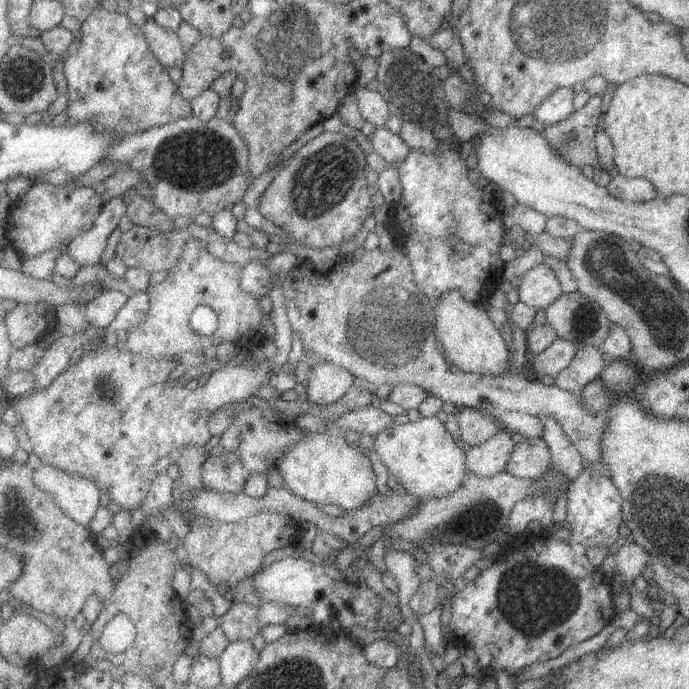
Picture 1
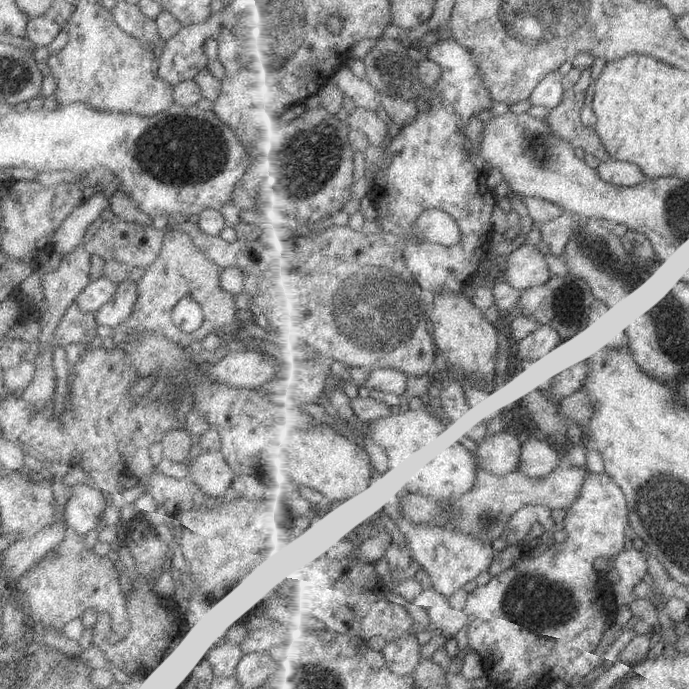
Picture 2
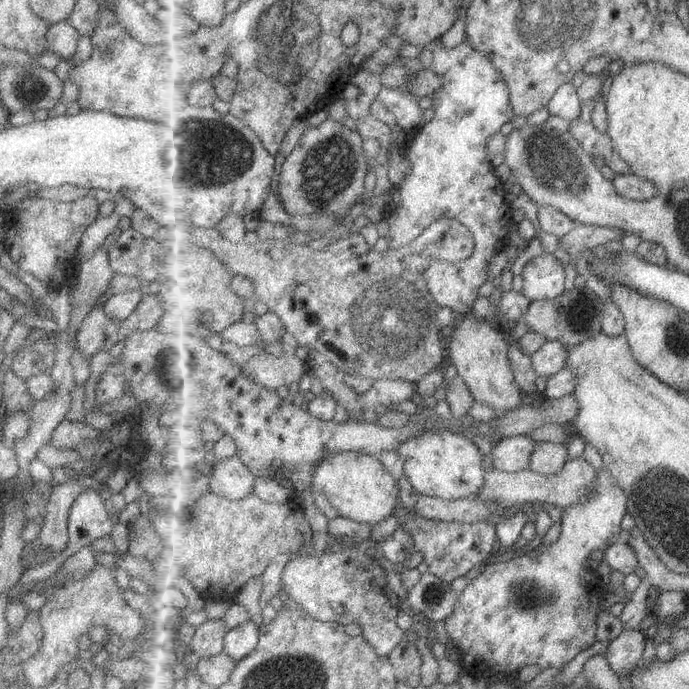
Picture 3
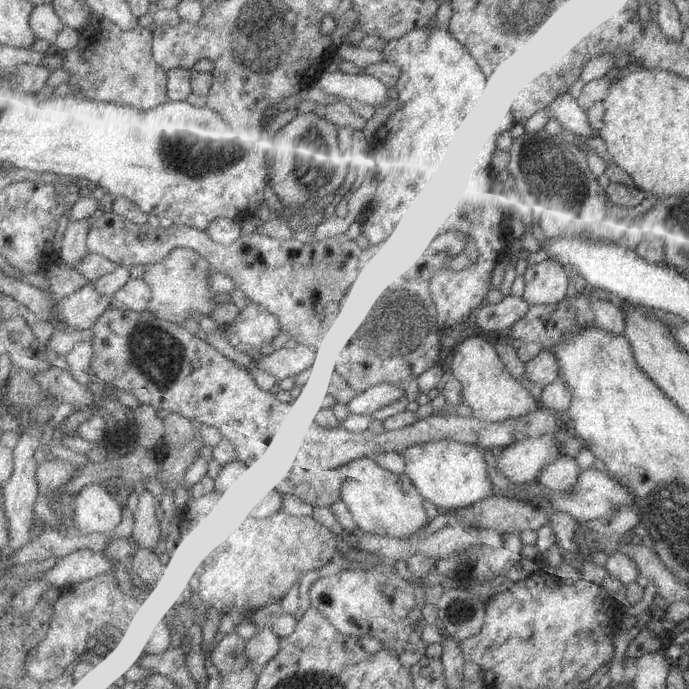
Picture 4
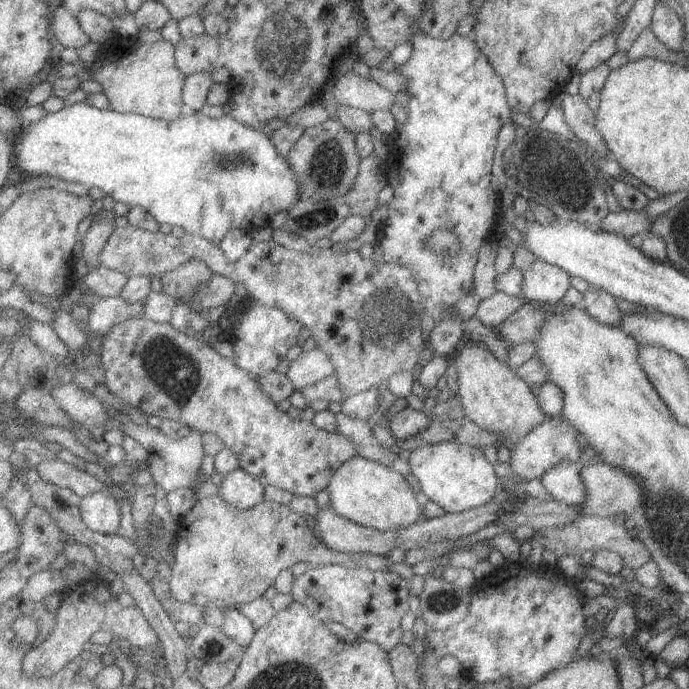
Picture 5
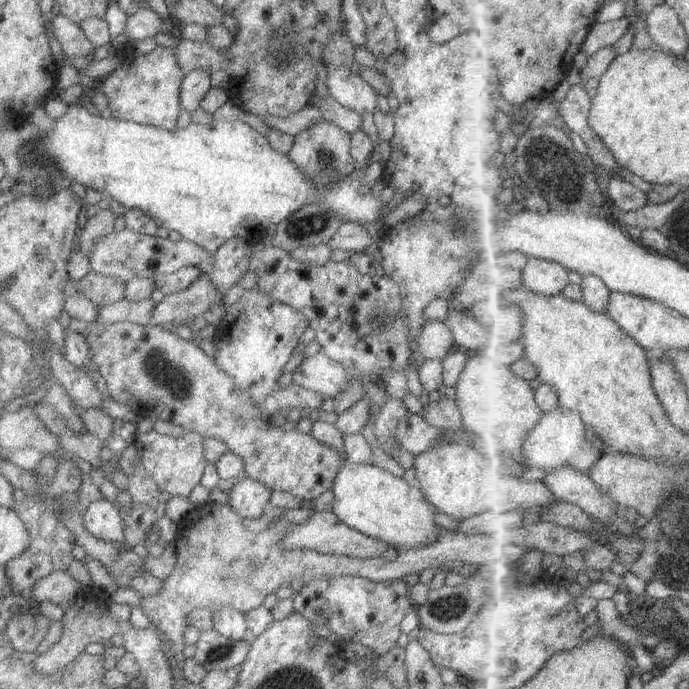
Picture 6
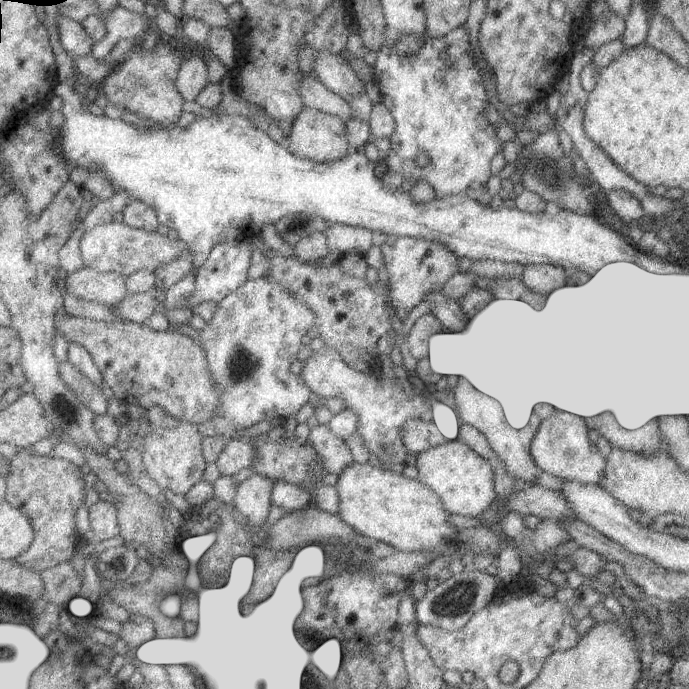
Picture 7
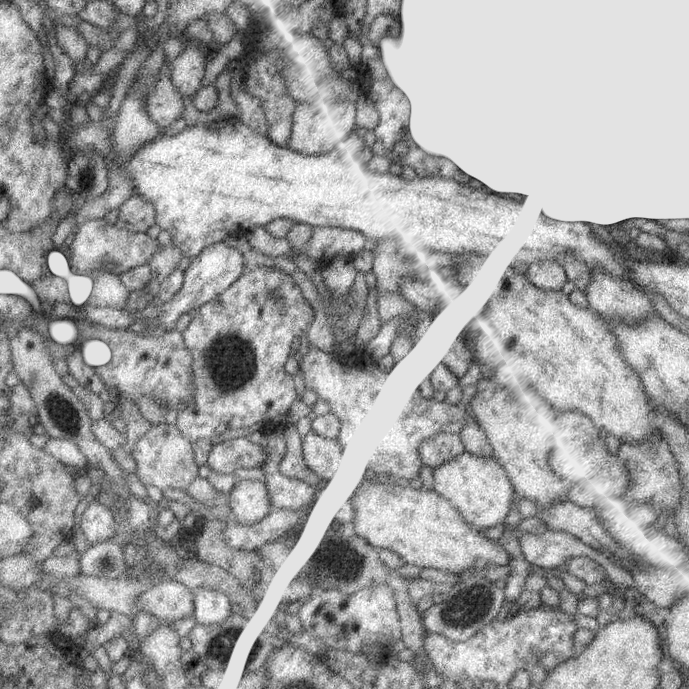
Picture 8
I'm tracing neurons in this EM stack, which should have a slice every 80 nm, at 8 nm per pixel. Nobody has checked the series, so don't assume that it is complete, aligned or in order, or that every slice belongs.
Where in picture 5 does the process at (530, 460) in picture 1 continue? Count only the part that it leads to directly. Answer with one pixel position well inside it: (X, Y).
(562, 481)

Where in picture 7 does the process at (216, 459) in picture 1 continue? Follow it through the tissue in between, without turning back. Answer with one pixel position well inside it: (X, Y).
(255, 498)

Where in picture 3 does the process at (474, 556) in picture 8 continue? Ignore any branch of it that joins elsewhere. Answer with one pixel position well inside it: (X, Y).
(362, 490)

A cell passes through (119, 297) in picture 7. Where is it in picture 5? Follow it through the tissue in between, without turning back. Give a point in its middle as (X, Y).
(106, 282)

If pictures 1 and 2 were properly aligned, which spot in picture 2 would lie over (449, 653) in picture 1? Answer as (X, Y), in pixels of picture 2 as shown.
(471, 665)

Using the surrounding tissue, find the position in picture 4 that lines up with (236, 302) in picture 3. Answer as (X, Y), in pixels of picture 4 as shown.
(223, 297)

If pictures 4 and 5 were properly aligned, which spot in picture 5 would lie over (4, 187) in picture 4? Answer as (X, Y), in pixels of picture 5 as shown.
(22, 199)

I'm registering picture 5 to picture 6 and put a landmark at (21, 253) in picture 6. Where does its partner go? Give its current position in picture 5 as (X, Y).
(21, 248)

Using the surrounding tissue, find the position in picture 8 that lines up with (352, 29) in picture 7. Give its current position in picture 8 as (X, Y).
(342, 21)

